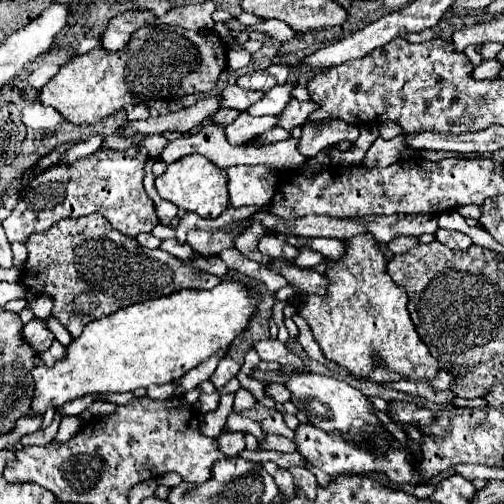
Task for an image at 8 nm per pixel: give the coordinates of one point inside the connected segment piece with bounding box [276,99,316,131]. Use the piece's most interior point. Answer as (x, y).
(295, 114)

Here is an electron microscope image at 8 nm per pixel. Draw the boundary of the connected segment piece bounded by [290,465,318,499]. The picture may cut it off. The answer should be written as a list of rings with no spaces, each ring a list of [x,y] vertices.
[[[294,465],[290,471],[292,471],[292,475],[294,475],[294,485],[300,487],[300,489],[306,493],[308,499],[314,499],[314,497],[316,497],[316,487],[318,487],[316,477],[314,477],[306,467],[302,467],[302,465],[300,465],[300,467]]]

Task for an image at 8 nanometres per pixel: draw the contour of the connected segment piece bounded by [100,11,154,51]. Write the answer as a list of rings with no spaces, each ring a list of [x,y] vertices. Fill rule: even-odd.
[[[126,11],[110,19],[106,31],[100,37],[100,45],[106,51],[120,51],[130,41],[130,33],[144,27],[154,15],[150,11]]]

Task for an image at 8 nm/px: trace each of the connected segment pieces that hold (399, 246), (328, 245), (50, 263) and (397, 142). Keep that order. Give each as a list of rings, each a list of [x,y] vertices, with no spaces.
[[[396,237],[394,241],[388,243],[388,249],[392,253],[404,253],[408,249],[412,249],[418,243],[418,237]]]
[[[296,237],[294,243],[296,247],[302,247],[302,245],[308,245],[310,249],[314,251],[320,251],[324,257],[332,257],[332,259],[338,259],[338,255],[344,253],[342,249],[342,241],[340,239],[308,239],[308,237]]]
[[[94,213],[80,219],[62,219],[46,233],[34,233],[26,239],[28,261],[20,273],[22,283],[36,295],[52,297],[52,315],[78,337],[94,319],[106,317],[130,305],[130,299],[158,299],[182,289],[212,289],[222,279],[194,269],[160,249],[142,249],[134,237],[126,237]]]
[[[402,135],[386,141],[382,137],[378,137],[372,147],[366,151],[366,157],[362,159],[362,165],[368,167],[368,169],[374,169],[374,167],[388,167],[392,163],[396,163],[400,159],[400,151],[404,149],[406,145],[402,143]]]

